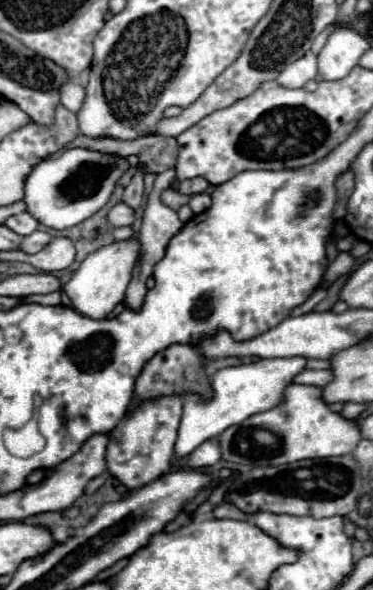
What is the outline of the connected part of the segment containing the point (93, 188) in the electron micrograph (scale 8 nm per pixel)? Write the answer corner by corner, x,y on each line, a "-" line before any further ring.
67,149
57,157
41,161
27,179
25,205
27,213
51,229
73,227
95,215
111,197
119,177
129,169
125,159
87,149

